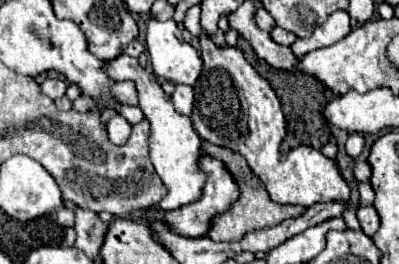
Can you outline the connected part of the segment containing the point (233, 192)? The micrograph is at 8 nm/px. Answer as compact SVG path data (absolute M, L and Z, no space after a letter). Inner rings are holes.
M203 155L201 157L201 169L207 173L207 183L203 189L203 197L187 207L181 207L177 211L159 211L159 209L149 209L145 213L147 221L165 221L175 233L183 235L183 237L205 237L207 231L211 229L211 223L215 219L215 215L221 215L223 211L227 211L237 199L239 199L239 187L233 179L233 175L227 171L227 167L223 167L223 161L211 157L211 155Z

